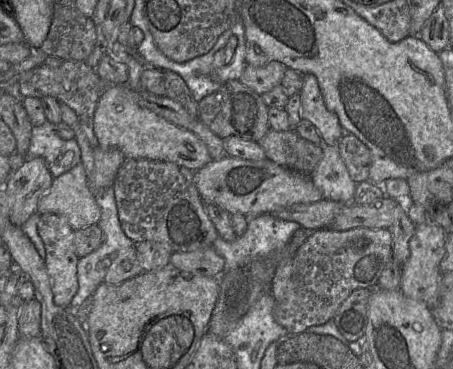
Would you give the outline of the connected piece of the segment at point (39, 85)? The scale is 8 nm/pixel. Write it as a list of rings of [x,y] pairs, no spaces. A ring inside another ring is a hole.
[[[64,60],[57,67],[40,65],[18,76],[18,91],[22,97],[51,96],[71,107],[81,121],[94,118],[95,109],[101,93],[104,90],[104,81],[98,75],[96,69],[87,65],[84,61]]]

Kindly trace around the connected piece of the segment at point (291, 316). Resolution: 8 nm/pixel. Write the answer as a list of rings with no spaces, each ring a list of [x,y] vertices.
[[[328,227],[308,233],[291,260],[291,275],[284,299],[275,301],[273,315],[289,335],[333,319],[341,303],[356,289],[376,288],[379,277],[392,258],[392,235],[388,228],[365,227],[335,231]]]

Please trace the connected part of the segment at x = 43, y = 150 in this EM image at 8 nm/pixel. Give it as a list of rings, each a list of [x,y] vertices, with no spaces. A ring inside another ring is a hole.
[[[49,121],[39,126],[33,126],[30,145],[26,154],[28,158],[43,158],[54,178],[81,162],[81,150],[77,140],[75,138],[64,140],[59,136],[58,131],[58,124]],[[68,150],[74,153],[72,162],[68,165],[59,165],[57,163],[59,154]]]

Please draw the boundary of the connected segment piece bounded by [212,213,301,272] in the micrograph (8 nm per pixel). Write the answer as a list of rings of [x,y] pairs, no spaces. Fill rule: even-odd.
[[[272,213],[260,214],[249,218],[247,229],[242,236],[238,236],[233,241],[227,241],[218,235],[212,246],[224,258],[224,272],[226,272],[246,265],[255,259],[270,257],[284,251],[288,242],[300,228],[299,223],[282,220]]]

